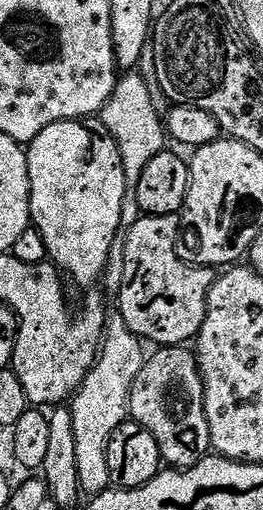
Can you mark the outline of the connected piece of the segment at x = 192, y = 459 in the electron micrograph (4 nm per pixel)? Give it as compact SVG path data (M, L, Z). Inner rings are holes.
M187 345L159 347L156 352L144 362L133 385L129 415L153 433L164 464L175 469L192 467L207 458L212 450L199 361L196 352Z

